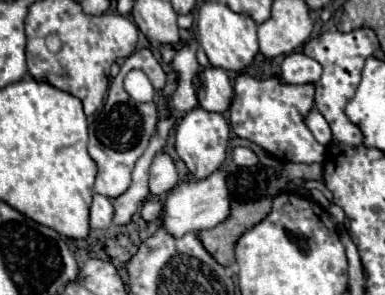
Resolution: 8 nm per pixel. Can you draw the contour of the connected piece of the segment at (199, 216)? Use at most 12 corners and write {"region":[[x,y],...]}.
{"region":[[227,170],[177,184],[163,226],[175,238],[221,224]]}

